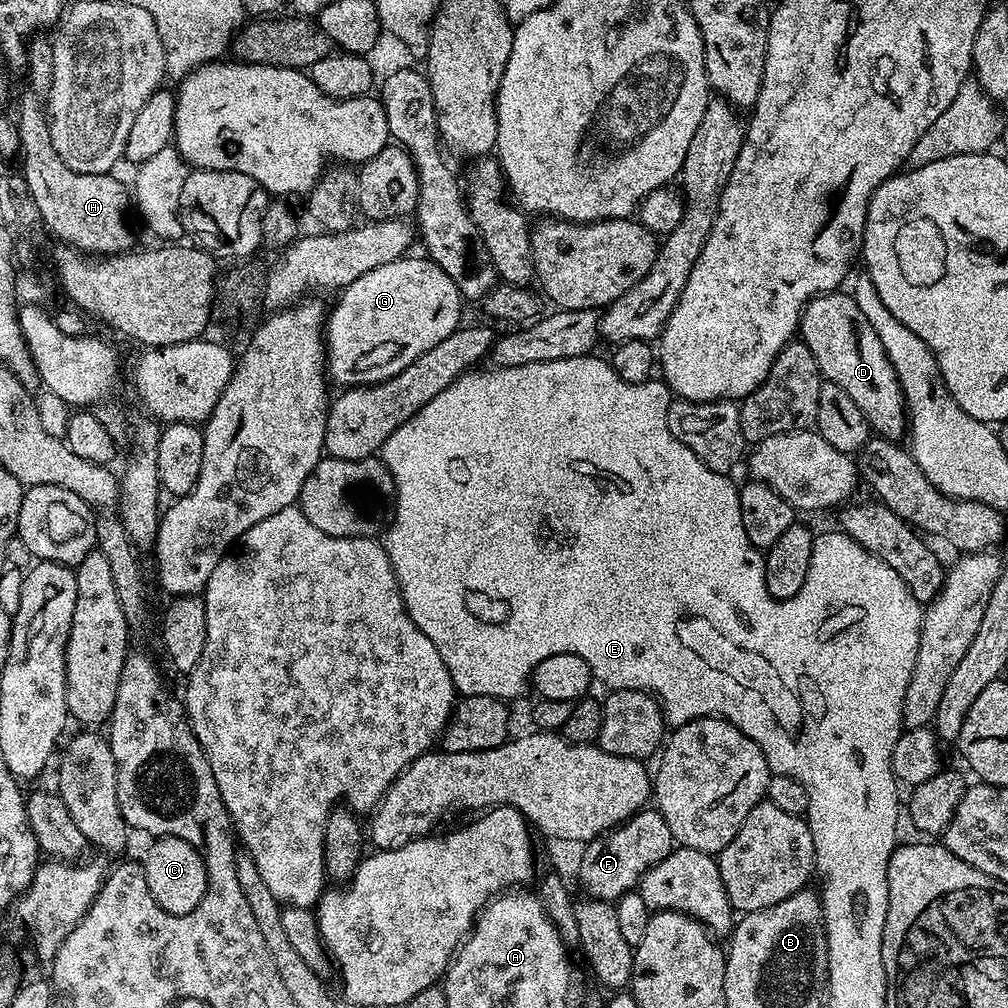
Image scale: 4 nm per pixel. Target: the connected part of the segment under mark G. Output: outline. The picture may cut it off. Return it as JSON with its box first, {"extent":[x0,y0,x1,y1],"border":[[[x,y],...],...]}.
{"extent":[326,254,462,388],"border":[[[405,254],[394,262],[386,262],[386,266],[378,266],[378,270],[362,274],[362,278],[343,288],[340,301],[333,308],[331,305],[326,316],[326,372],[333,385],[359,388],[365,384],[380,384],[406,370],[414,358],[426,354],[430,346],[438,346],[442,338],[461,327],[462,297],[450,274],[423,255],[412,255]]]}

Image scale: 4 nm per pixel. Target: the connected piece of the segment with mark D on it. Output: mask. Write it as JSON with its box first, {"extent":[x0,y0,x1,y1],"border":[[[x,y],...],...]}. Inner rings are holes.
{"extent":[799,291,906,442],"border":[[[847,291],[824,292],[820,296],[808,302],[800,314],[799,339],[808,347],[810,354],[814,354],[814,362],[818,362],[818,370],[821,377],[829,384],[842,386],[850,399],[862,410],[862,414],[868,419],[868,427],[875,435],[885,436],[887,440],[895,442],[903,441],[906,436],[906,405],[904,392],[898,382],[898,374],[882,346],[882,338],[870,326],[866,314],[858,310],[858,302]]]}

